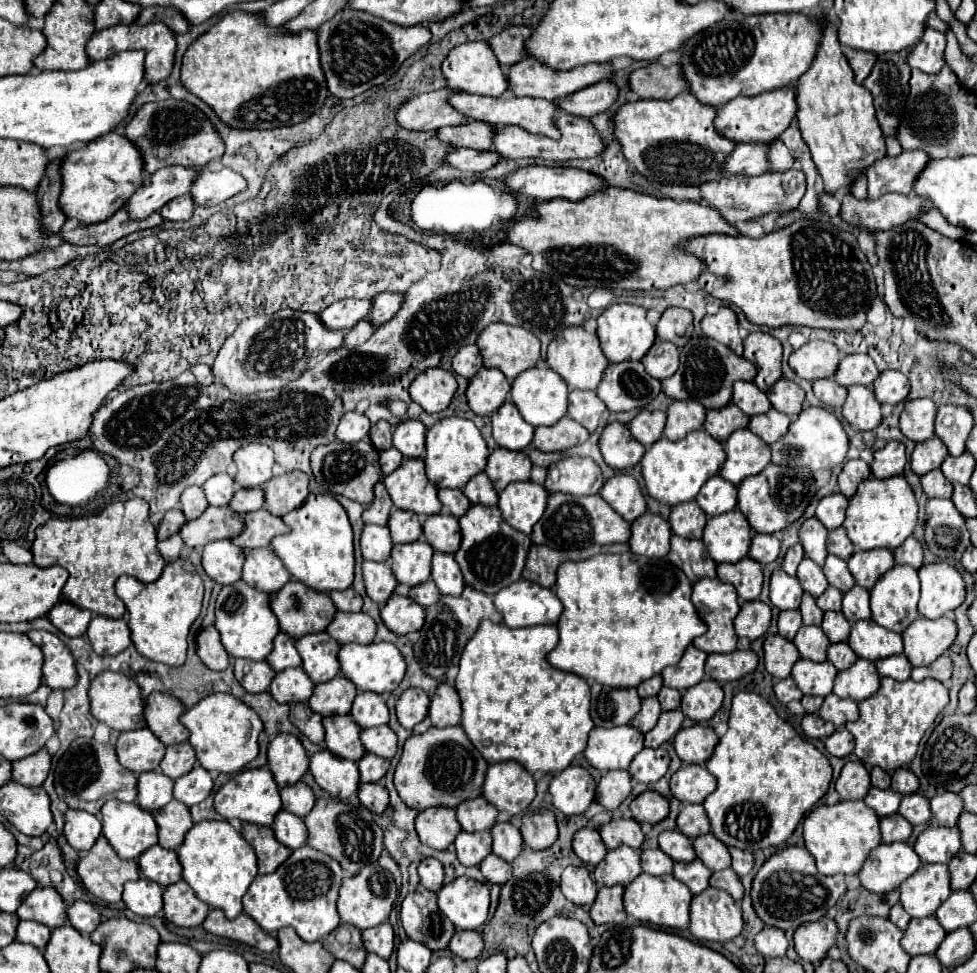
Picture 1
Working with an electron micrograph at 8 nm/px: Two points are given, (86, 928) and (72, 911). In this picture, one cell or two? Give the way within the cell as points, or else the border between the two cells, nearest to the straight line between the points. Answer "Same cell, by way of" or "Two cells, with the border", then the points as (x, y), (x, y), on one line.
Same cell, by way of (77, 921)

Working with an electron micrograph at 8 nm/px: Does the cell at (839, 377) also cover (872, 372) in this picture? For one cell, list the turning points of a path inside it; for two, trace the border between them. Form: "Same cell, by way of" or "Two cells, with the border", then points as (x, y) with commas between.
Same cell, by way of (867, 378)

